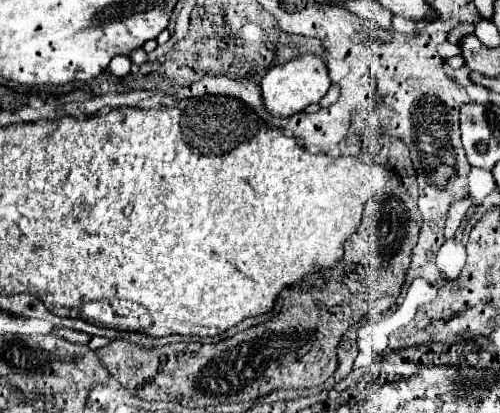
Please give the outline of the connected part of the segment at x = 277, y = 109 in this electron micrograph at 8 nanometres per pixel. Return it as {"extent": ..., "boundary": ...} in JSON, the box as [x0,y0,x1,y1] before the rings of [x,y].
{"extent":[260,55,332,117],"boundary":[[[300,55],[298,59],[292,59],[290,63],[284,63],[282,67],[272,67],[266,77],[260,81],[262,101],[270,115],[274,117],[290,117],[294,113],[304,111],[308,105],[318,103],[326,91],[330,89],[332,81],[328,77],[328,69],[316,55]]]}

